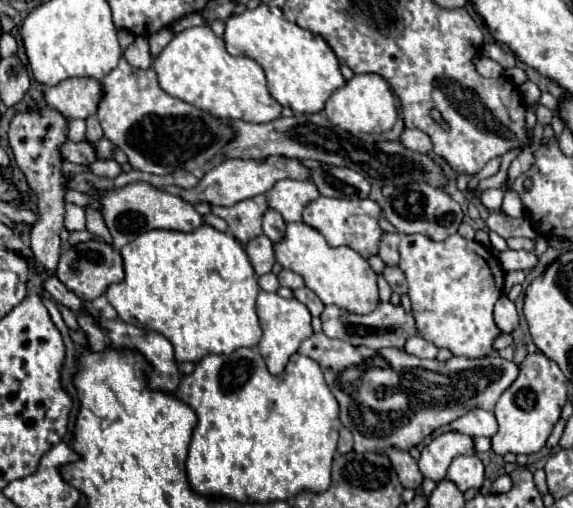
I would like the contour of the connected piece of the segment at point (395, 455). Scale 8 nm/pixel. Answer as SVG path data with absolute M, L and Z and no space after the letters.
M388 448L384 454L390 458L392 466L396 468L398 478L400 478L400 482L402 482L404 488L414 488L414 490L418 490L418 488L422 486L424 476L422 476L422 472L420 472L416 460L414 460L408 452L400 452L400 450L396 450L396 448Z

